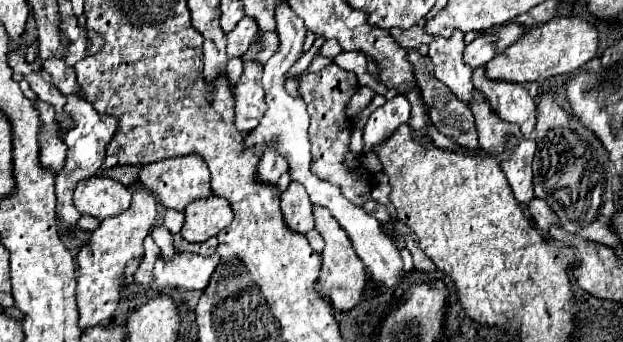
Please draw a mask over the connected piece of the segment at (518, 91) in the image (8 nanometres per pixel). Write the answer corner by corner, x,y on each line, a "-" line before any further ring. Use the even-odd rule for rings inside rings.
474,68
472,84
490,100
490,106
506,122
516,122
524,136
530,136
536,124
536,102
524,84
490,80
486,70

